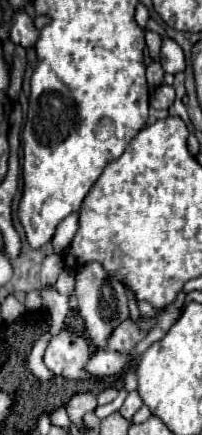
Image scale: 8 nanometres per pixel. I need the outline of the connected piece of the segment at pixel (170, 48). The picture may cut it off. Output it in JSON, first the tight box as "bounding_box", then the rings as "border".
{"bounding_box":[161,38,185,74],"border":[[[165,38],[163,40],[163,46],[161,46],[161,66],[163,66],[165,72],[171,72],[171,74],[185,70],[183,50],[171,38]]]}

